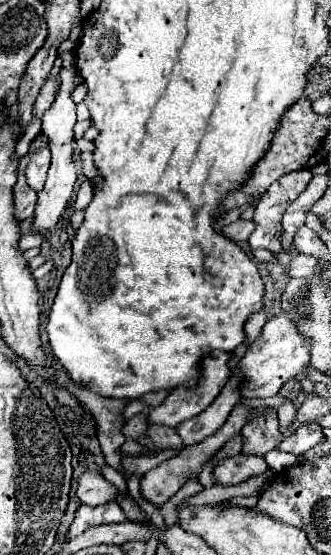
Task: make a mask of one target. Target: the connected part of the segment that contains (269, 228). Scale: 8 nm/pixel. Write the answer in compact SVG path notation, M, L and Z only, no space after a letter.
M301 170L285 174L281 176L281 180L273 182L273 186L255 206L255 230L249 238L251 248L267 248L273 254L281 252L281 216L295 198L291 194L301 194L311 182L311 178L313 174L309 170Z

